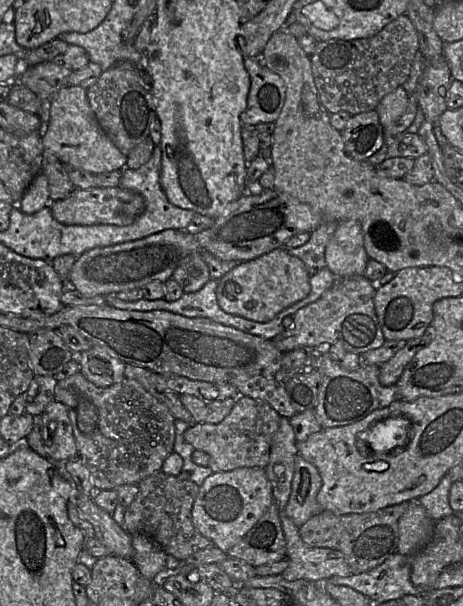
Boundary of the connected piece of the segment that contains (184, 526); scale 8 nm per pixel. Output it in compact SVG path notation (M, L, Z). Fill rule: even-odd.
M160 470L137 485L139 491L124 512L122 527L128 533L147 534L167 555L172 555L181 562L193 553L214 545L213 541L201 535L192 523L192 507L199 491L196 483L190 479L165 474Z

